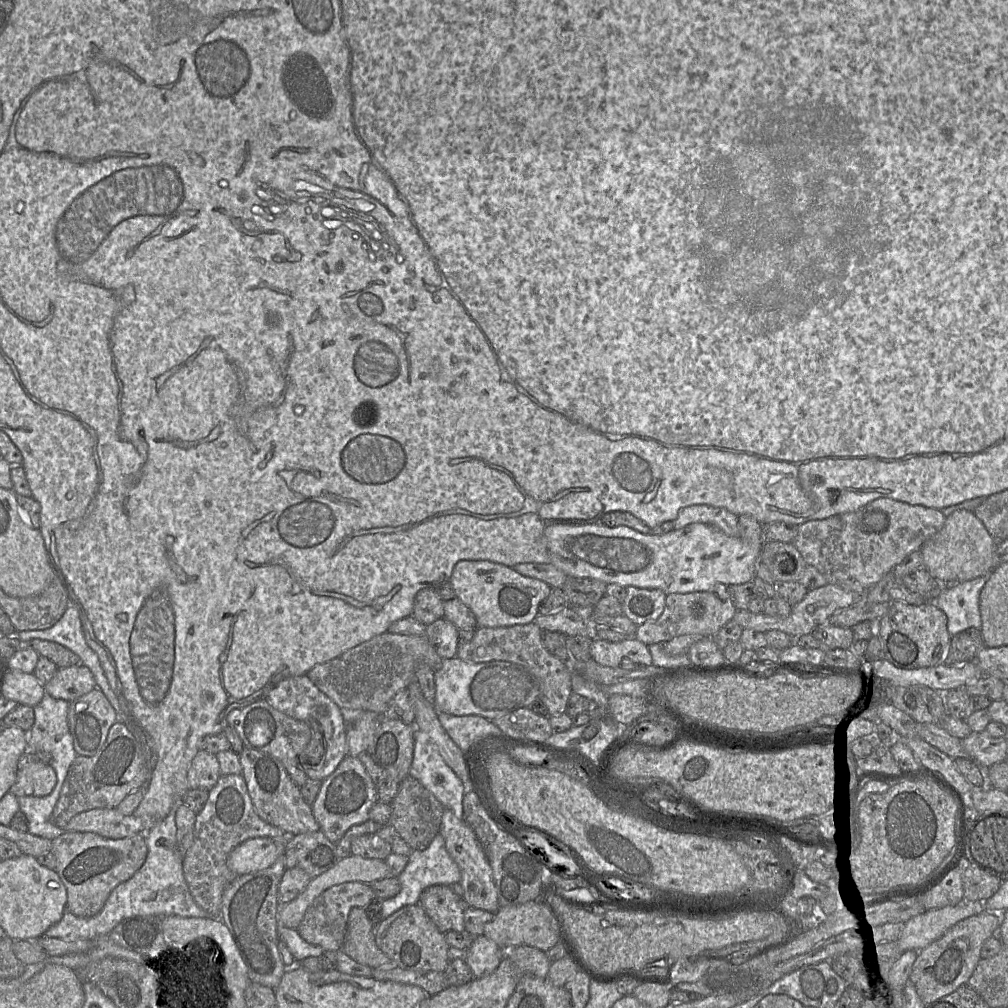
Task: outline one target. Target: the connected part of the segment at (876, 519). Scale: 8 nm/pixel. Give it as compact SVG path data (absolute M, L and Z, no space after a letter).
M879 498L853 512L800 524L792 543L806 564L815 567L828 583L847 591L866 592L905 557L919 550L945 520L938 509Z

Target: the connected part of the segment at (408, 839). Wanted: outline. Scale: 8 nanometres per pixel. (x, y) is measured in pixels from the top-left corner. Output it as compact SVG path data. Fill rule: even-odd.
M408 775L400 783L397 795L391 802L392 814L390 827L399 835L412 850L423 851L440 832L443 804L427 790L418 780Z

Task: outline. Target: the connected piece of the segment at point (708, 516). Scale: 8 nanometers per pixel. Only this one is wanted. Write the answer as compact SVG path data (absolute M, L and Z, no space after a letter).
M704 504L685 507L673 521L673 527L680 529L691 523L712 525L730 537L739 537L738 517L725 508Z

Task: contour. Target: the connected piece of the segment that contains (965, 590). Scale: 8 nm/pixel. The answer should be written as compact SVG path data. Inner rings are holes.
M982 576L970 581L943 584L934 603L946 614L951 637L968 628L981 631L979 599L987 580L988 576Z

